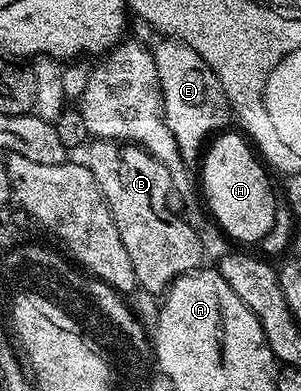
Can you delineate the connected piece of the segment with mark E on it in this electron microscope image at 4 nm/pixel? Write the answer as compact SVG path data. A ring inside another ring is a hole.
M162 39L159 42L158 46L153 46L152 52L156 59L156 71L160 75L166 122L176 135L183 161L197 162L208 138L227 128L226 120L232 117L230 102L212 67L208 67L206 60L192 51L192 47L173 39Z

